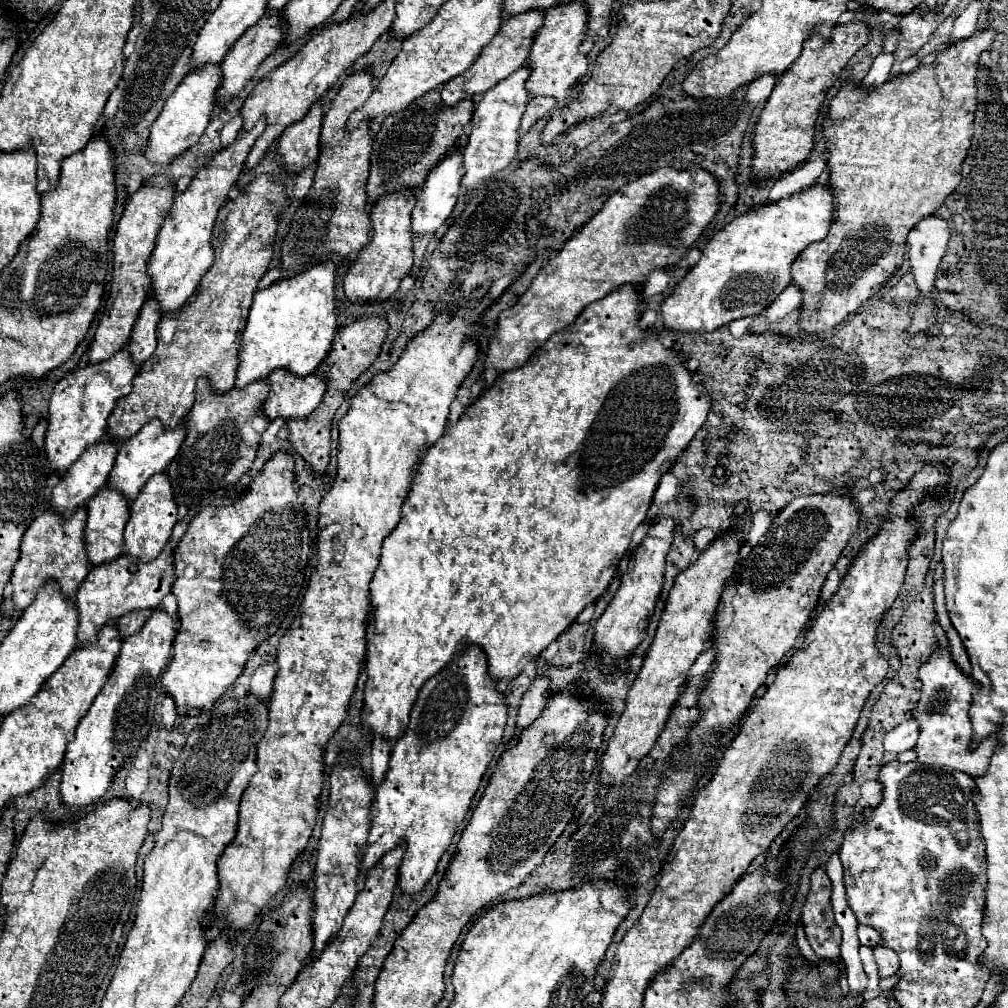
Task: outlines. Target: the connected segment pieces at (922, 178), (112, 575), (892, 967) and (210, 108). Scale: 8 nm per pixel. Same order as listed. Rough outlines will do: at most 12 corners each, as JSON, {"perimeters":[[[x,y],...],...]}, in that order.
{"perimeters":[[[994,32],[822,124],[836,218],[792,264],[800,330],[896,276],[960,184]],[[170,544],[156,562],[120,556],[76,594],[76,648],[170,592]],[[872,946],[880,978],[894,976],[900,962],[884,946]],[[220,66],[186,74],[154,120],[144,156],[168,166],[204,134]]]}

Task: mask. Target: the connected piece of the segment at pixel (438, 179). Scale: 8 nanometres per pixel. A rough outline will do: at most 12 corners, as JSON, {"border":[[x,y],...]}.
{"border":[[458,150],[424,182],[412,210],[412,236],[436,232],[460,192]]}

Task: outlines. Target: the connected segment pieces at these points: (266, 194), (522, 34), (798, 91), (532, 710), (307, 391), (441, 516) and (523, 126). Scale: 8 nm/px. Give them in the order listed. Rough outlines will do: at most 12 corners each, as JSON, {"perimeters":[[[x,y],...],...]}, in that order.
{"perimeters":[[[282,184],[226,202],[214,262],[108,418],[176,428],[200,376],[234,388],[240,334],[272,258]],[[542,14],[502,22],[476,62],[440,88],[456,106],[518,70]],[[860,20],[812,34],[752,134],[772,180],[812,152],[826,92],[868,42]],[[540,676],[522,696],[516,736],[540,716],[548,702],[548,678]],[[274,370],[262,402],[268,420],[306,418],[326,384]],[[592,302],[428,450],[364,722],[514,680],[610,586],[710,398]],[[532,98],[520,120],[524,136],[554,108],[554,98]]]}

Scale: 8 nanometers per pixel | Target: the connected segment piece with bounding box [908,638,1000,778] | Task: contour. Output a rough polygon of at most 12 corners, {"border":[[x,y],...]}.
{"border":[[936,646],[918,672],[918,762],[978,778],[1000,730],[972,750],[978,682]]}

